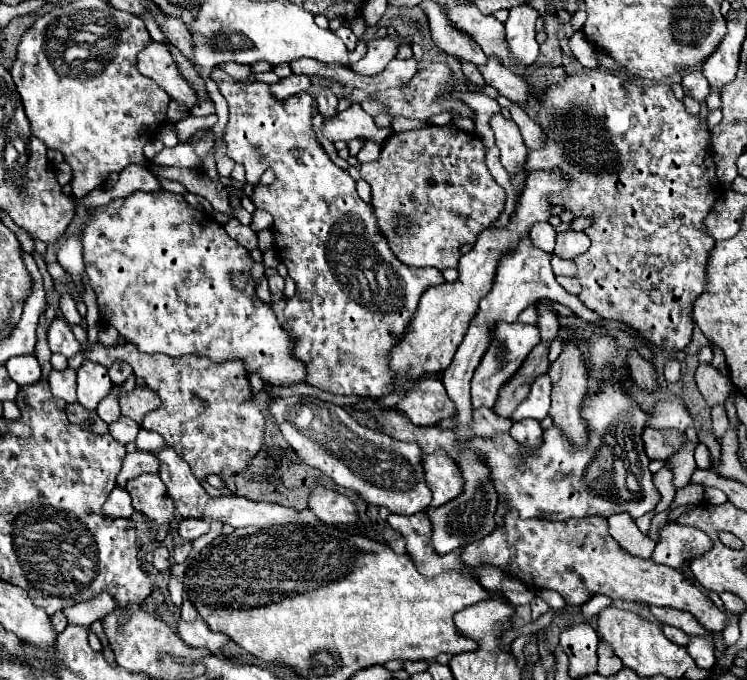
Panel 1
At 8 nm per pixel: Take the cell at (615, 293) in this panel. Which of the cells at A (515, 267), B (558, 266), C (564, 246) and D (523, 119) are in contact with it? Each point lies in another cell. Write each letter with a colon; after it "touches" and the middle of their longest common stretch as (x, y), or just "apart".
A: touches (589, 308)
B: touches (576, 267)
C: touches (588, 247)
D: touches (544, 138)

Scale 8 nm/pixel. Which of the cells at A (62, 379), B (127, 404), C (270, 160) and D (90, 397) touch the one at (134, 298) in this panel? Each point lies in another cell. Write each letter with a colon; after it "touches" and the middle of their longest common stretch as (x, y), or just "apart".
A: apart
B: apart
C: touches (297, 356)
D: apart

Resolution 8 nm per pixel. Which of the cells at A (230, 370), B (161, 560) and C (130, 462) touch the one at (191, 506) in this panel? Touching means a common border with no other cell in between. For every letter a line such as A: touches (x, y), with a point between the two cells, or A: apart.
A: touches (184, 460)
B: apart
C: touches (159, 462)

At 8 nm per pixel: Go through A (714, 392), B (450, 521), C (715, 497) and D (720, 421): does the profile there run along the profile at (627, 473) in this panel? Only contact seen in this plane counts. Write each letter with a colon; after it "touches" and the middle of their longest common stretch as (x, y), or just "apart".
A: apart
B: touches (489, 471)
C: apart
D: apart

